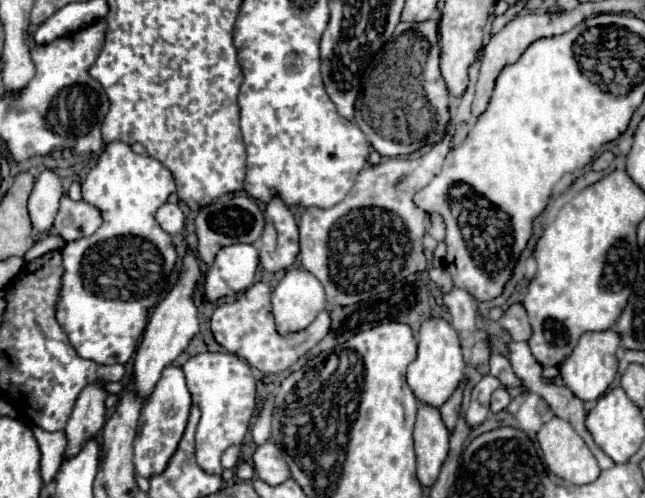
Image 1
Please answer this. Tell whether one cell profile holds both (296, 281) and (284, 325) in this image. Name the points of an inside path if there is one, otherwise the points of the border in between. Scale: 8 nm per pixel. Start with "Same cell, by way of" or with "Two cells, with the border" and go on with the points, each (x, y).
Same cell, by way of (288, 302)

